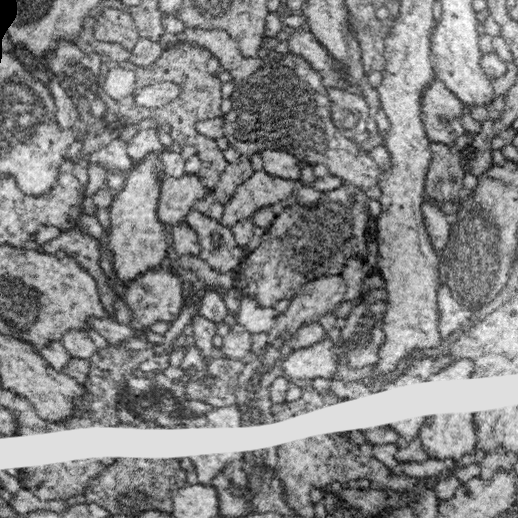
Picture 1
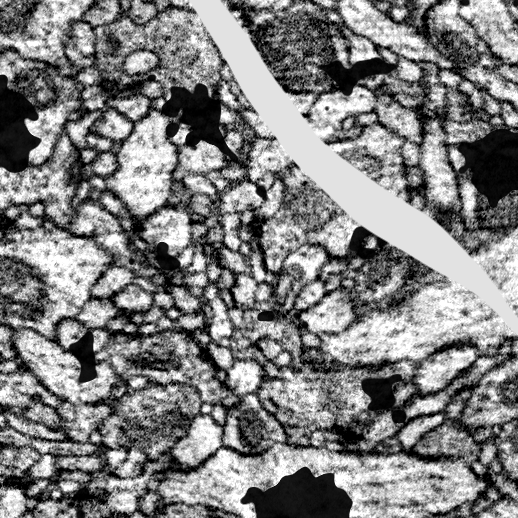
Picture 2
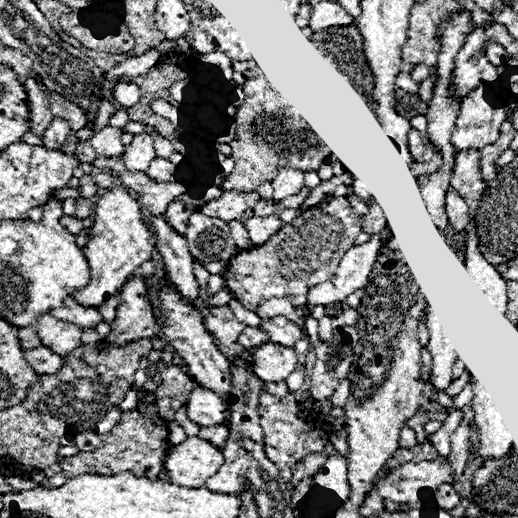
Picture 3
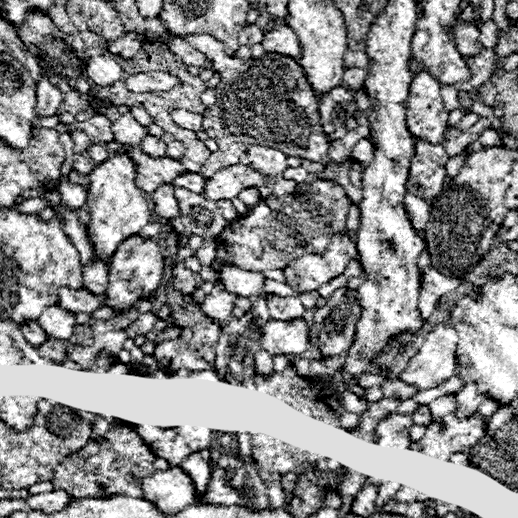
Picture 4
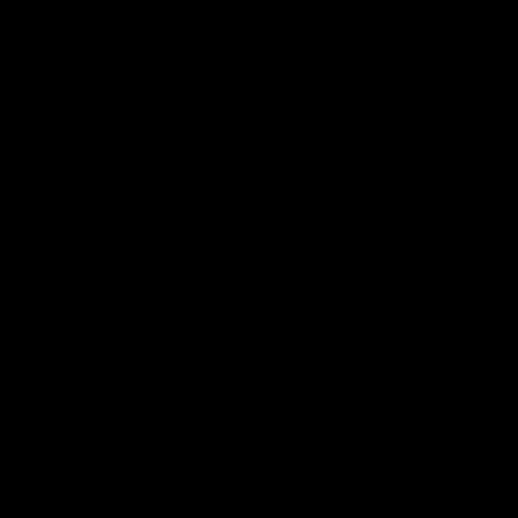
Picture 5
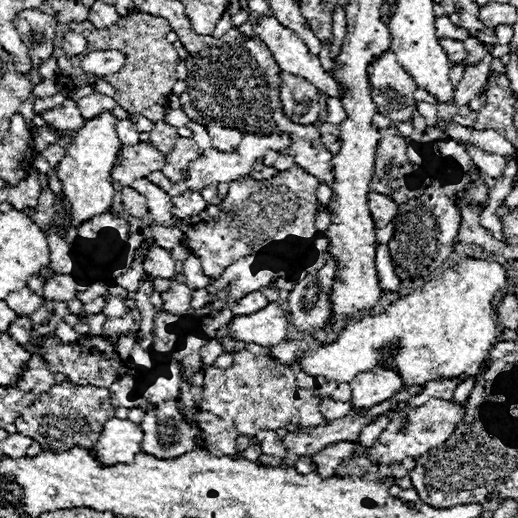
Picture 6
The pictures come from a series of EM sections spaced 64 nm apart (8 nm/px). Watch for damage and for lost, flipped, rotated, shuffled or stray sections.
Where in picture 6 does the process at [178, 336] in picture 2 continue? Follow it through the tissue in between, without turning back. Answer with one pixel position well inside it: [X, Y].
[94, 360]

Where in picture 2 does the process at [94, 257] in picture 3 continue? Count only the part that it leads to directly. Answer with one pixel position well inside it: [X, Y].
[147, 159]

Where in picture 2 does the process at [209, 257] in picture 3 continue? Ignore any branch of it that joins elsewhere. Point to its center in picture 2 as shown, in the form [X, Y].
[197, 183]

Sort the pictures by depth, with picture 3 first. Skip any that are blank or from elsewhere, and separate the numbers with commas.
3, 4, 1, 6, 2

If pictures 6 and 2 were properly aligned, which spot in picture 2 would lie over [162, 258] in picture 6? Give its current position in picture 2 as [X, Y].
[227, 251]

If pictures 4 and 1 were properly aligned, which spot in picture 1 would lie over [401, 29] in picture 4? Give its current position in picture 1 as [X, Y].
[420, 43]

